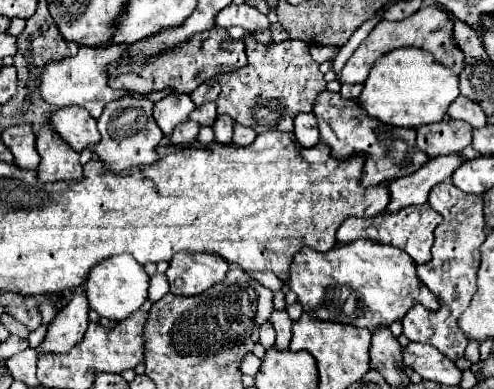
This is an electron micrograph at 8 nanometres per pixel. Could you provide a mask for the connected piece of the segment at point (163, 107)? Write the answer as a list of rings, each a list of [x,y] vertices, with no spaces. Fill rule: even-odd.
[[[171,93],[165,99],[155,103],[153,117],[163,131],[163,135],[171,135],[171,131],[189,119],[189,113],[195,109],[195,103],[191,101],[189,95],[181,93]]]

